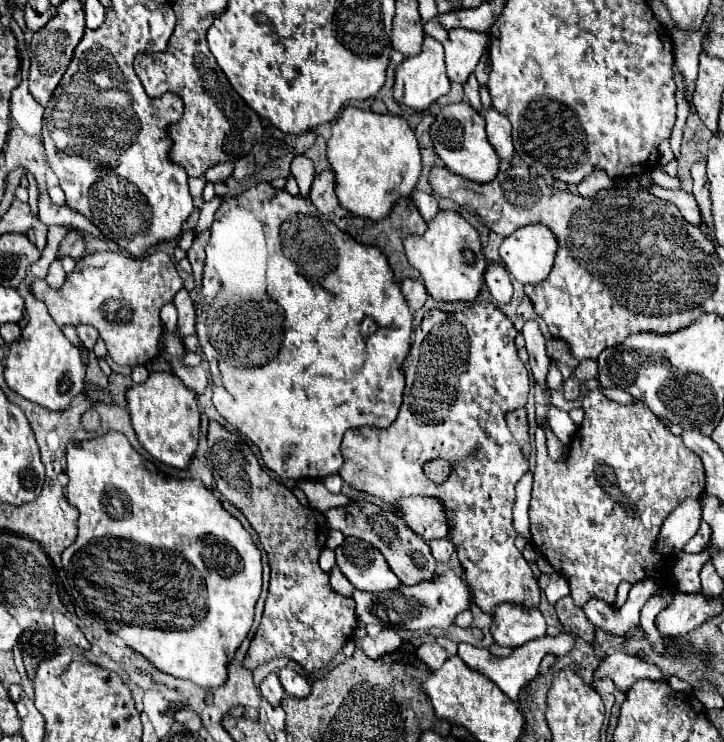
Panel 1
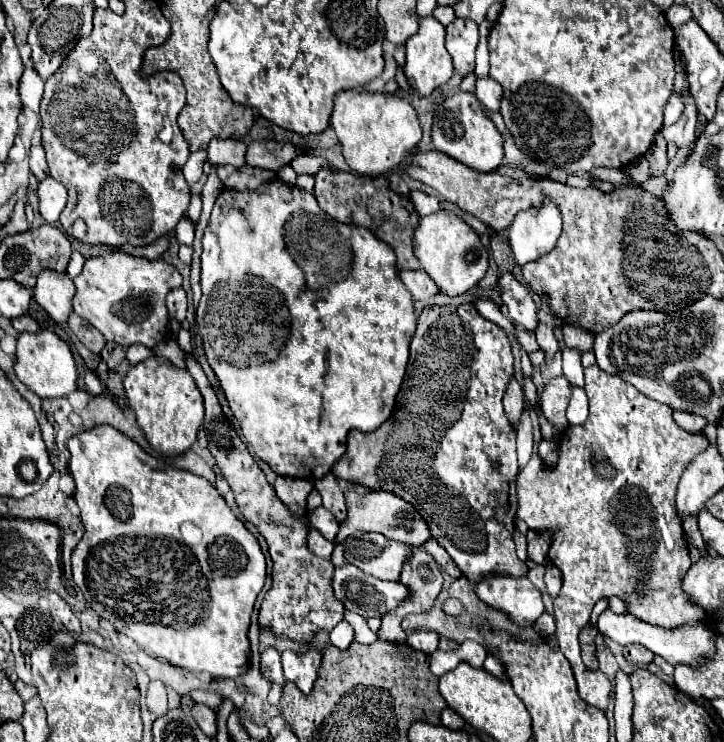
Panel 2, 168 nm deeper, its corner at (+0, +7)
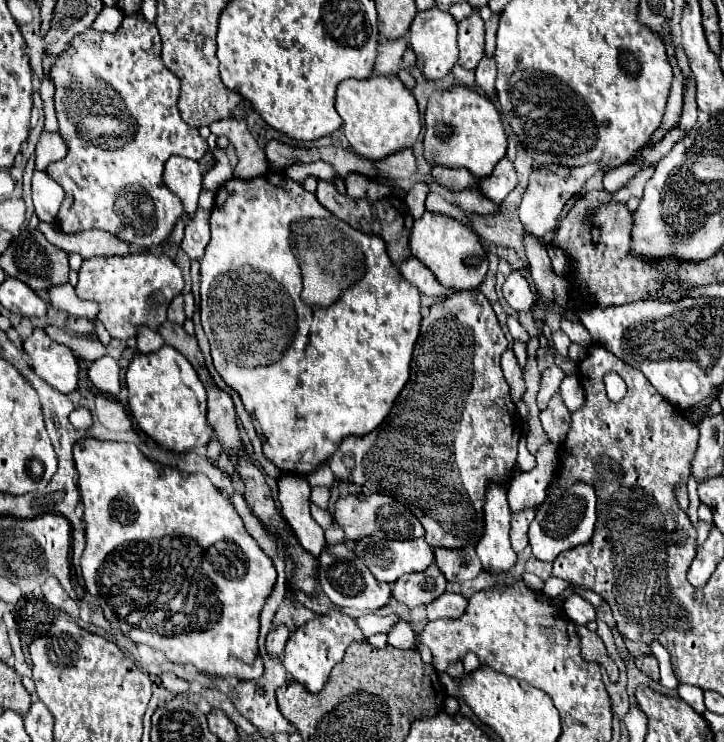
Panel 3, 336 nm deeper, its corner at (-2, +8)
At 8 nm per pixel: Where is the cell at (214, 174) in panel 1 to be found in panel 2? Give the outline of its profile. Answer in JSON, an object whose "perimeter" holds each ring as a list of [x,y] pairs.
{"perimeter":[[[211,140],[207,148],[207,162],[211,168],[217,166],[235,166],[241,168],[245,164],[245,142],[243,140]]]}

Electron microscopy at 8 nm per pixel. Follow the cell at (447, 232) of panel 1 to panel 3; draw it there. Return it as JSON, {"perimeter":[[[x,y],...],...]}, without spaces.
{"perimeter":[[[425,211],[421,219],[413,223],[409,237],[411,255],[417,257],[447,289],[471,291],[477,289],[487,273],[487,253],[475,235],[475,231],[451,217]]]}

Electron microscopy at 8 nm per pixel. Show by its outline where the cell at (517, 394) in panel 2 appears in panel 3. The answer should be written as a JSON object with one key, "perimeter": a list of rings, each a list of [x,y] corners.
{"perimeter":[[[507,349],[501,355],[501,367],[503,367],[505,379],[507,379],[509,387],[511,387],[511,399],[517,403],[525,393],[525,383],[523,383],[523,371],[521,371],[517,359],[515,359],[513,349]]]}

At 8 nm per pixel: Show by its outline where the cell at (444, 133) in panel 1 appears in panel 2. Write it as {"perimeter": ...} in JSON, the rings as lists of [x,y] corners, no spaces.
{"perimeter":[[[455,92],[453,96],[445,98],[443,104],[435,108],[433,120],[433,148],[439,152],[449,154],[453,160],[477,170],[477,172],[491,172],[503,160],[503,138],[495,124],[487,118],[477,102],[475,94],[469,92]]]}

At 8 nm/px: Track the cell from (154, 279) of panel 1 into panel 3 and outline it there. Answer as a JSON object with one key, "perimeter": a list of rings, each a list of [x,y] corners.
{"perimeter":[[[131,253],[119,257],[85,259],[79,269],[77,295],[99,303],[97,319],[105,325],[111,337],[127,341],[137,335],[139,325],[157,329],[167,319],[167,307],[173,297],[183,291],[181,269],[167,255]]]}

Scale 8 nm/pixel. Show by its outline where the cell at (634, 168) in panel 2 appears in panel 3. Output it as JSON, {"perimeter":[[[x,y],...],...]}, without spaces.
{"perimeter":[[[583,165],[583,167],[555,167],[549,169],[549,167],[541,167],[537,171],[533,171],[529,175],[529,185],[523,193],[523,199],[521,199],[521,207],[519,207],[519,217],[525,225],[525,231],[533,233],[539,241],[543,241],[557,225],[557,219],[559,215],[563,213],[563,207],[567,205],[567,201],[575,195],[581,193],[585,181],[597,173],[599,167],[597,165]]]}

